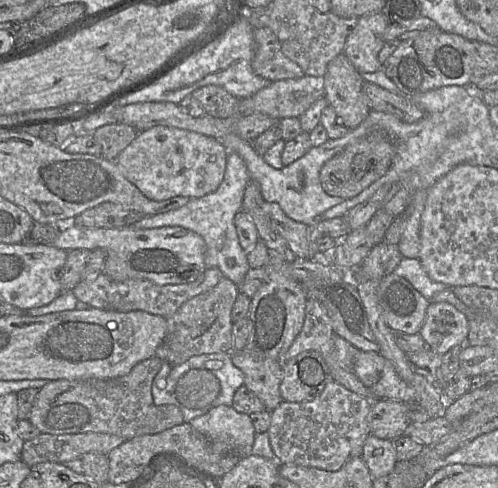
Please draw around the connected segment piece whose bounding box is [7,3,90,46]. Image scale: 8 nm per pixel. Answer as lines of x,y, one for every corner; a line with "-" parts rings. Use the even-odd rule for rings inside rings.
83,3
47,6
30,20
12,22
14,24
7,31
13,35
15,45
19,46
50,35
86,14
90,13
86,13

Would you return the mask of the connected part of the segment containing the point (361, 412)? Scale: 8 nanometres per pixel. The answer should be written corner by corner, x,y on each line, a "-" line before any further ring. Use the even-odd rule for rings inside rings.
336,381
326,384
323,391
309,402
282,401
271,412
268,429
270,446
278,464
313,467
326,471
338,471
351,458
362,456
363,445
370,435
369,413
372,401
348,389

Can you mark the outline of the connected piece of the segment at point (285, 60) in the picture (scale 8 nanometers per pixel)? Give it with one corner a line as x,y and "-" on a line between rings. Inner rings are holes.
255,28
253,38
251,66
255,74
271,82
305,76
301,67
284,55
278,37
270,28

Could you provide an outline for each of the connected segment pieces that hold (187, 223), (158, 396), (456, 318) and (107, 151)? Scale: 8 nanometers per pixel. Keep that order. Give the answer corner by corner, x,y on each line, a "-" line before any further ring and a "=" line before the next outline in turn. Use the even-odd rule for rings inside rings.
229,152
224,177
216,191
199,198
191,198
186,205
179,209
144,216
127,227
153,229
178,226
199,234
206,244
204,259
206,268
218,268
225,278
239,286
251,267
247,260
247,251
239,243
234,218
239,211
242,211
243,196
249,180
250,175
242,157
236,152
=
163,342
157,348
156,356
163,363
152,383
153,401
155,405
177,406
183,413
185,423
219,405
232,406
235,391
244,385
244,374
232,363
231,353
201,354
189,358
182,364
173,364
167,360
=
432,302
419,333
427,347
442,356
455,346
467,345
469,319
447,302
=
112,123
95,130
93,136
101,146
102,156
109,161
115,161
138,133
139,131
131,125

